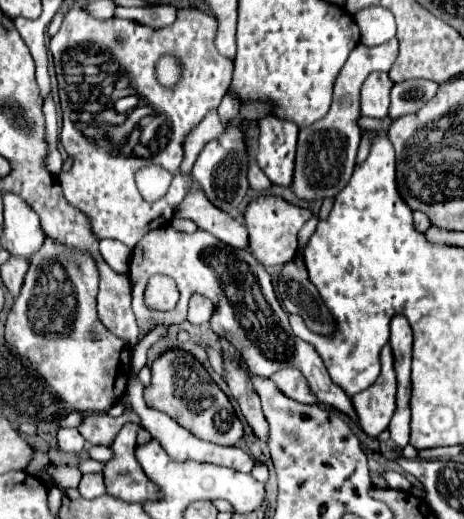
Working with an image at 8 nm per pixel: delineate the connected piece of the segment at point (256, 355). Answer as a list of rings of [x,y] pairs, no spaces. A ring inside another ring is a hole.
[[[173,226],[151,230],[141,242],[133,248],[129,278],[133,290],[133,312],[137,318],[139,330],[149,332],[157,324],[181,324],[186,320],[188,303],[193,294],[201,294],[215,302],[215,314],[211,320],[213,332],[225,336],[233,342],[241,352],[249,366],[249,370],[257,376],[271,376],[285,366],[299,366],[303,372],[315,372],[315,394],[323,394],[323,404],[333,406],[355,418],[353,404],[345,392],[329,378],[325,366],[319,362],[319,354],[307,342],[301,342],[291,326],[287,312],[281,308],[275,288],[271,282],[271,274],[249,254],[249,250],[237,250],[223,244],[219,238],[205,230],[197,230],[193,234],[177,232]],[[153,274],[167,274],[177,282],[179,302],[171,312],[157,314],[149,310],[143,302],[143,290]]]

